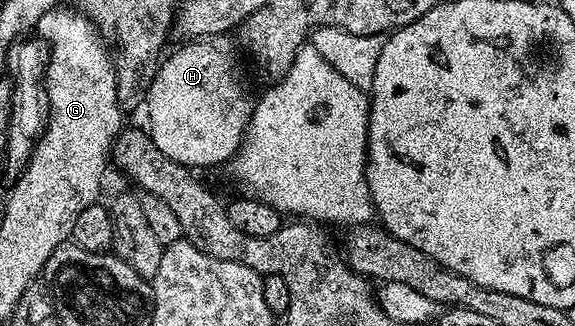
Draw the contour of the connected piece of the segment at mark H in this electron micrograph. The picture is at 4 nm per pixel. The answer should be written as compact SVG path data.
M228 34L197 37L185 41L178 51L170 50L162 58L147 93L149 138L164 155L171 157L171 161L179 161L190 169L213 167L216 163L228 164L240 149L245 131L249 128L249 118L253 116L254 100L249 99L244 85L237 80L239 51L234 40L232 43L229 38Z

